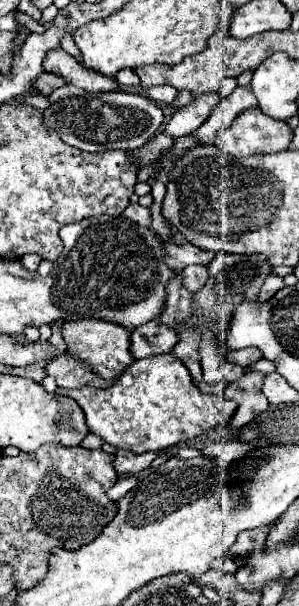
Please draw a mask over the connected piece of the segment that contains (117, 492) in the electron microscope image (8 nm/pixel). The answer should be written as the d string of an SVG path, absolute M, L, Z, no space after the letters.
M124 479L124 481L118 481L112 489L108 489L108 497L110 497L112 501L118 501L118 499L122 499L134 485L136 485L136 479Z

